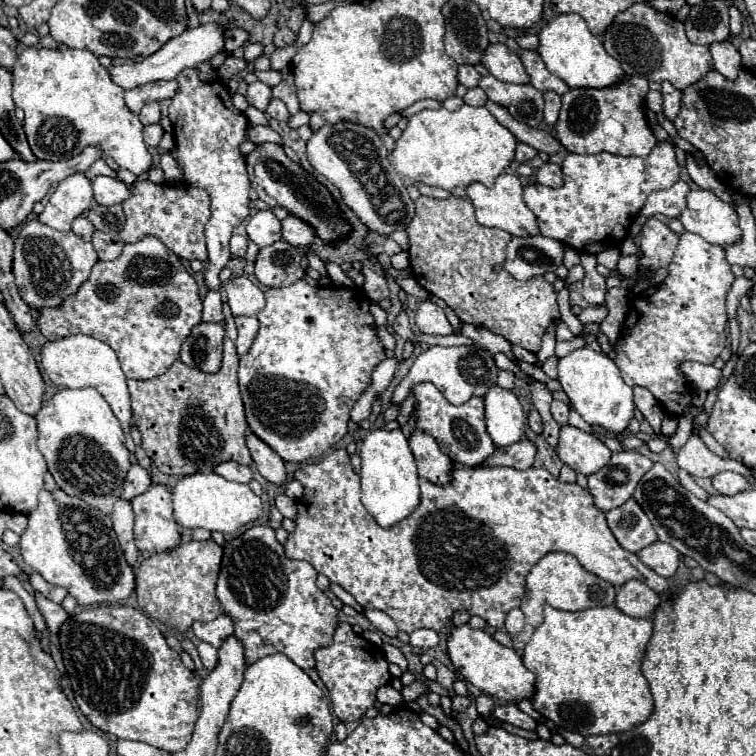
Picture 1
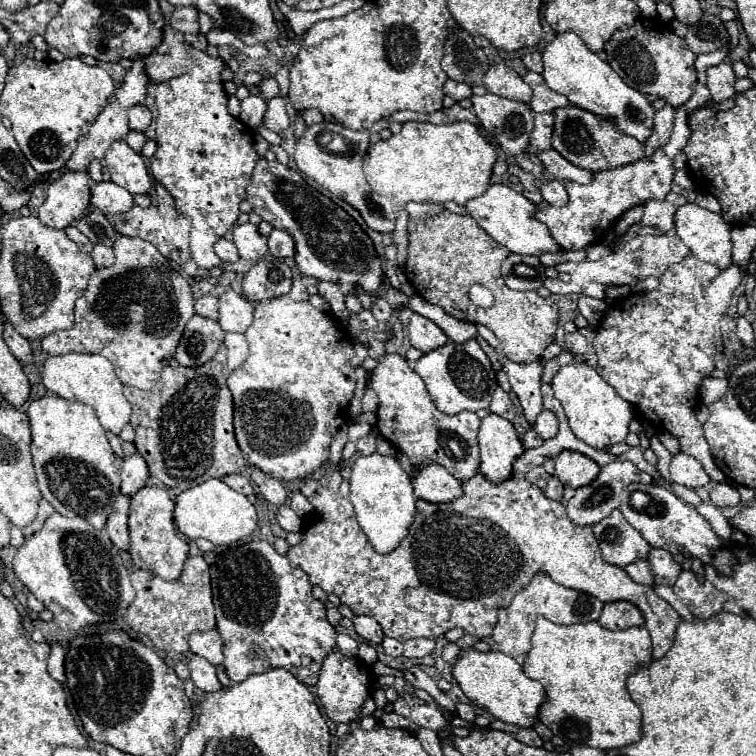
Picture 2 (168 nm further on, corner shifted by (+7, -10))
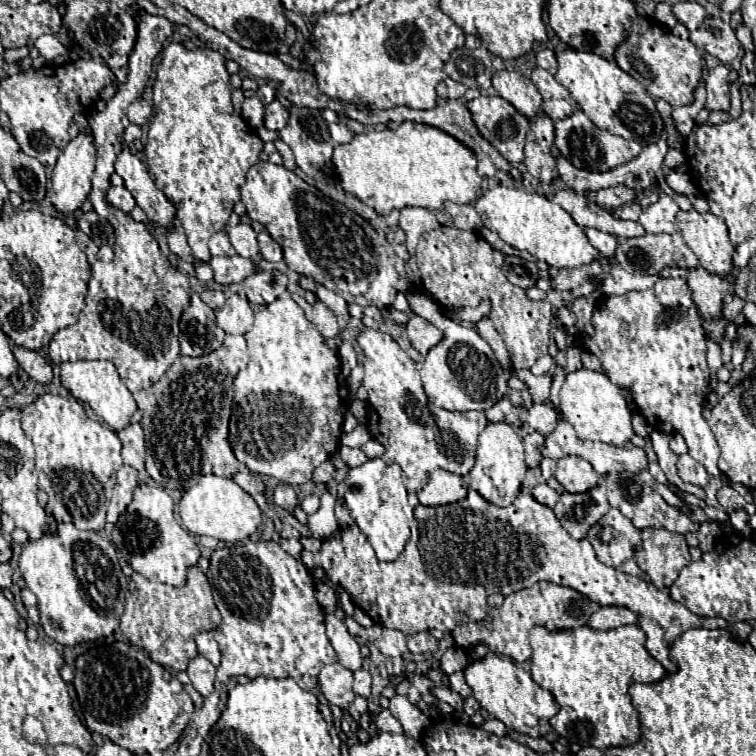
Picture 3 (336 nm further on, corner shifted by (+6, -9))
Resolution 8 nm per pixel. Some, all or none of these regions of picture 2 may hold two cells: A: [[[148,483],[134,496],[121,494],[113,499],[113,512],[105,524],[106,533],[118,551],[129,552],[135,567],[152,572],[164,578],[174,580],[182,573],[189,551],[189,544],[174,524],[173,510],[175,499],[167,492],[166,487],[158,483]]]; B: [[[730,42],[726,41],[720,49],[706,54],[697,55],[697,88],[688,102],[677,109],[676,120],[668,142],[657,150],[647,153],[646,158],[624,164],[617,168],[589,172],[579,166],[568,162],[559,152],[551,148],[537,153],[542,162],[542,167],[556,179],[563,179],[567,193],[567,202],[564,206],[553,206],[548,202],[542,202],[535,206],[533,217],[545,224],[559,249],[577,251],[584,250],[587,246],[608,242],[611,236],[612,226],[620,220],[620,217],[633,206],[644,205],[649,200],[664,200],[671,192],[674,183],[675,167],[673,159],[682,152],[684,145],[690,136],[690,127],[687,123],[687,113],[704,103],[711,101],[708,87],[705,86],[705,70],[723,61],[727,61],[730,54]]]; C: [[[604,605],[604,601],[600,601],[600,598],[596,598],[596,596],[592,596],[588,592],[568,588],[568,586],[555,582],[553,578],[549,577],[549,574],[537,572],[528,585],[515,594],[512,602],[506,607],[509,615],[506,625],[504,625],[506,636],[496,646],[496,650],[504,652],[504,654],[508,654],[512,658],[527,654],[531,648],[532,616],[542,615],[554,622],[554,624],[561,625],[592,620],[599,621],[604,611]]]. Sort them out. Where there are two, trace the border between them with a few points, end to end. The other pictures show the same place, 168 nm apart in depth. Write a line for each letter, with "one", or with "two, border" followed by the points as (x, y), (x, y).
A: two, border (131, 497), (128, 506), (129, 551)
B: two, border (591, 173), (590, 179), (583, 183), (574, 180), (563, 181)
C: one

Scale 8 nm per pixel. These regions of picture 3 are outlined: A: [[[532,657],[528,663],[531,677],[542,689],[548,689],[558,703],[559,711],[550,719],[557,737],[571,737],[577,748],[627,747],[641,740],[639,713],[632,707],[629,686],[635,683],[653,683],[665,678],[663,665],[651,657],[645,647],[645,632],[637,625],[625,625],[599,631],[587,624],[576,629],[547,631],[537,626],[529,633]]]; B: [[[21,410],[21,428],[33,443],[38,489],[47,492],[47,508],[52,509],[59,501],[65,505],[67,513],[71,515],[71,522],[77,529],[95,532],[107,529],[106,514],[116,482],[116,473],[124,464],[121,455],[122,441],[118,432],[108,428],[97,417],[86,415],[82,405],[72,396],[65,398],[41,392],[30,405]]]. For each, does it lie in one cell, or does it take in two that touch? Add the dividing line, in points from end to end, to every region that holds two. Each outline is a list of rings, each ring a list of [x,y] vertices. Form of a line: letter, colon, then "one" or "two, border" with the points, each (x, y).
A: one
B: one

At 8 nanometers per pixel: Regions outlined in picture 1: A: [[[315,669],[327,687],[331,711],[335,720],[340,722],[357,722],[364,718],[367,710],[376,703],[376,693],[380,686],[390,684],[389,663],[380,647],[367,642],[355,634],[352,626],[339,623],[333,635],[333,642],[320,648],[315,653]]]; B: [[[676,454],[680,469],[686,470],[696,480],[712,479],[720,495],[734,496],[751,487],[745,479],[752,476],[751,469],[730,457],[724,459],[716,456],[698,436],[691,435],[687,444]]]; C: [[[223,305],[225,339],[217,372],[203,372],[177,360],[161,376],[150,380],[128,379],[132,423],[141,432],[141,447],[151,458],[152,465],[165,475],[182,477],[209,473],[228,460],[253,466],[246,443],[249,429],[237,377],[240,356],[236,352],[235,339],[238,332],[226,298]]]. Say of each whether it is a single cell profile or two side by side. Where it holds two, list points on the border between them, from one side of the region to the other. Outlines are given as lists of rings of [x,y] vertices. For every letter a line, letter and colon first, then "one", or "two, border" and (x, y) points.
A: one
B: two, border (744, 477), (735, 471), (725, 470), (717, 473), (712, 478)
C: one

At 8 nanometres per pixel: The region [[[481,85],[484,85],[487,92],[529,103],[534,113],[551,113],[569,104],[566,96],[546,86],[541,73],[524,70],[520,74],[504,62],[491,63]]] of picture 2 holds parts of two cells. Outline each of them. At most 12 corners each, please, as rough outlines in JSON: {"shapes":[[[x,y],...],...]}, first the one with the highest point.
{"shapes":[[[504,62],[491,63],[481,85],[487,92],[529,103],[530,85]],[[524,70],[534,113],[551,113],[569,104],[546,86],[541,73]]]}

